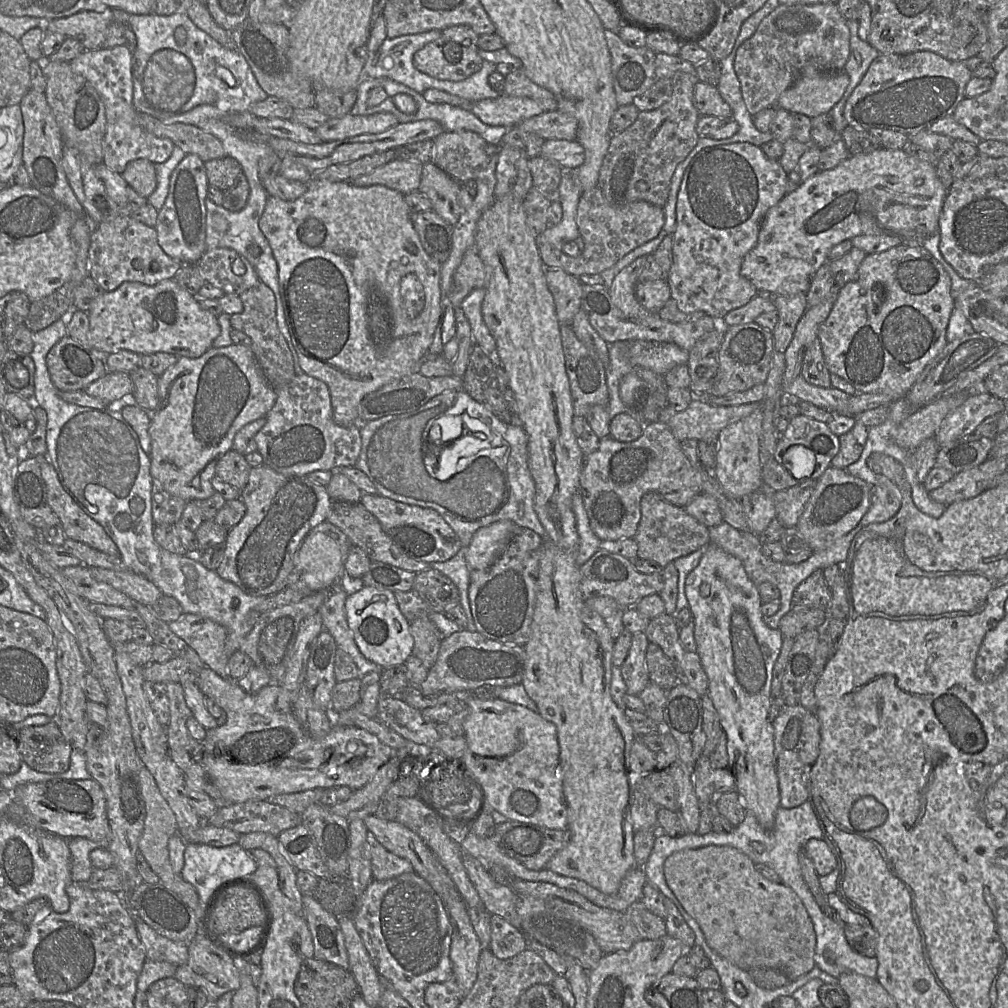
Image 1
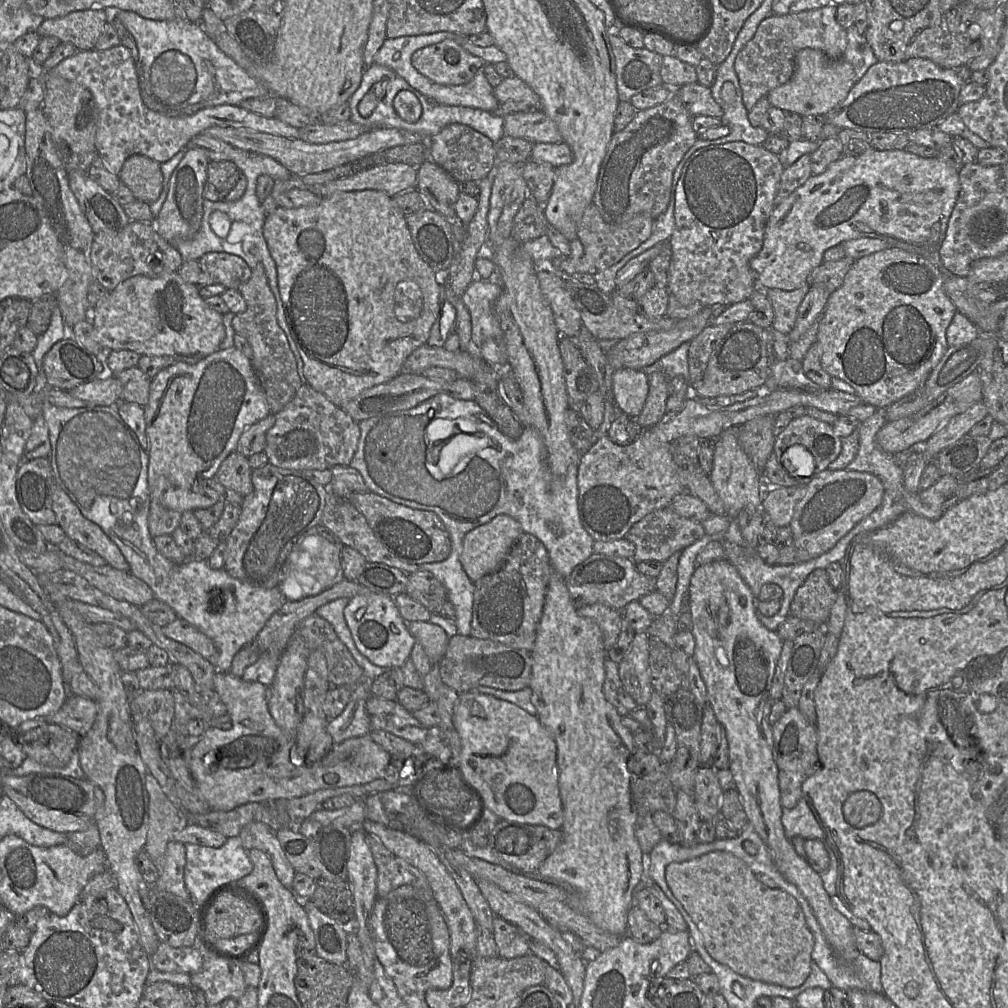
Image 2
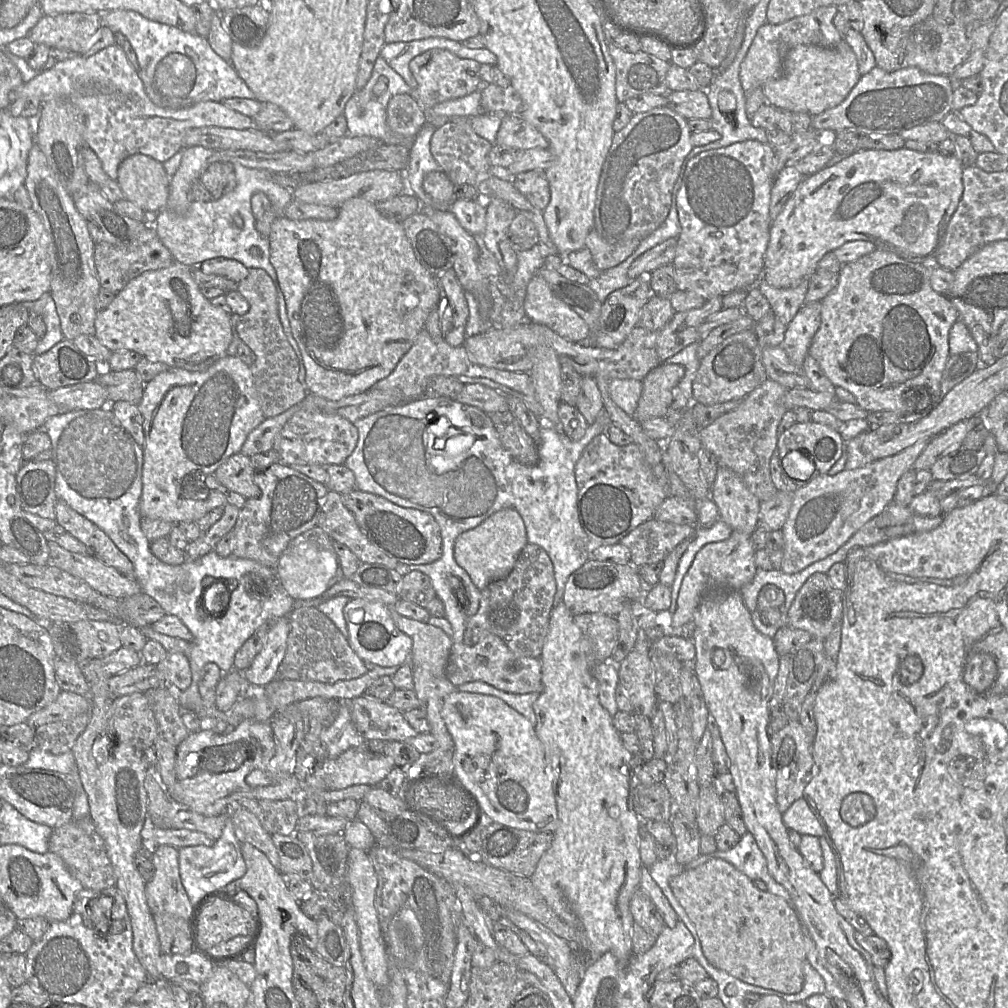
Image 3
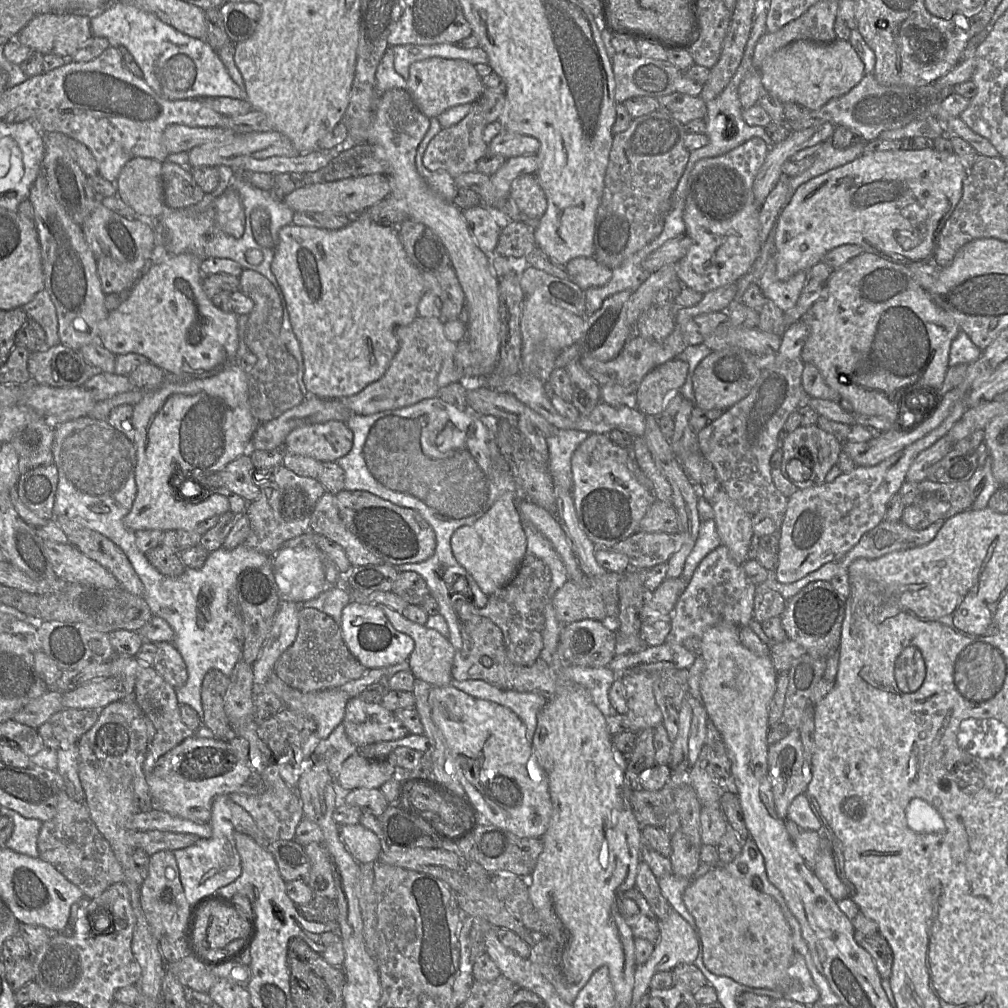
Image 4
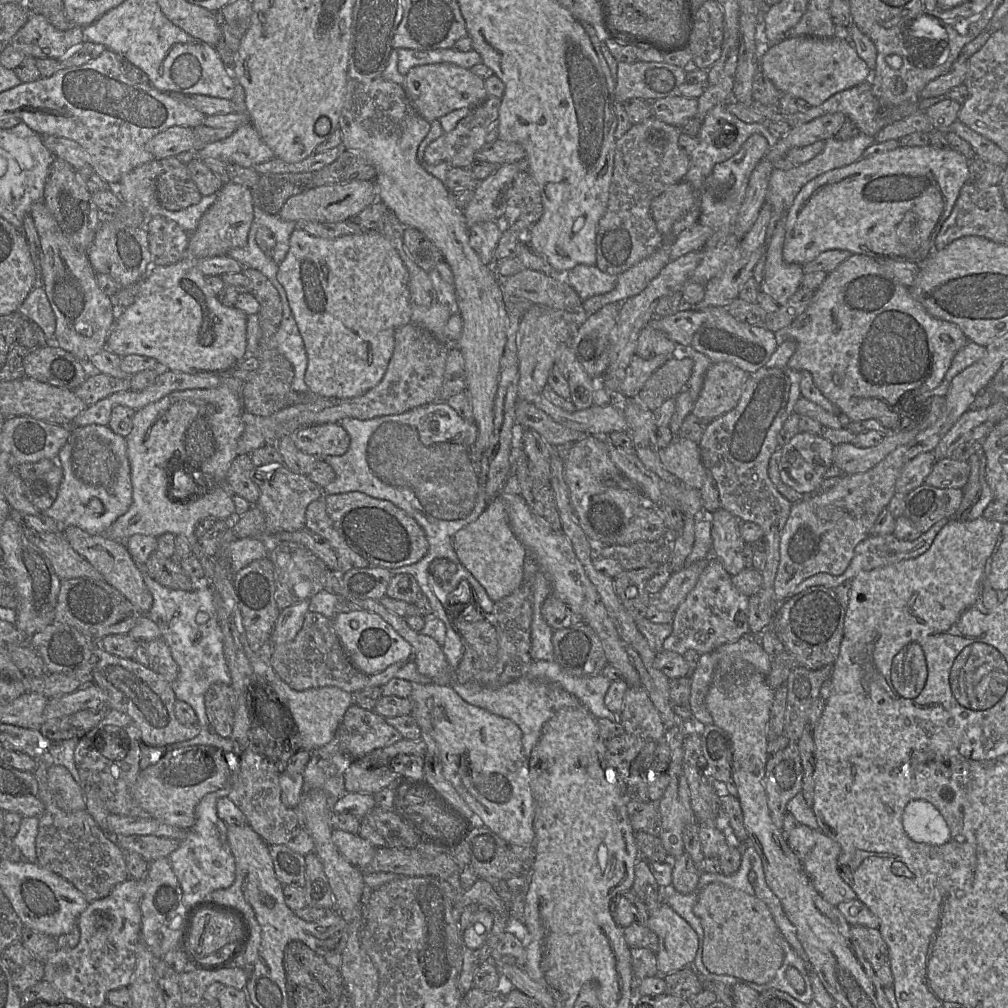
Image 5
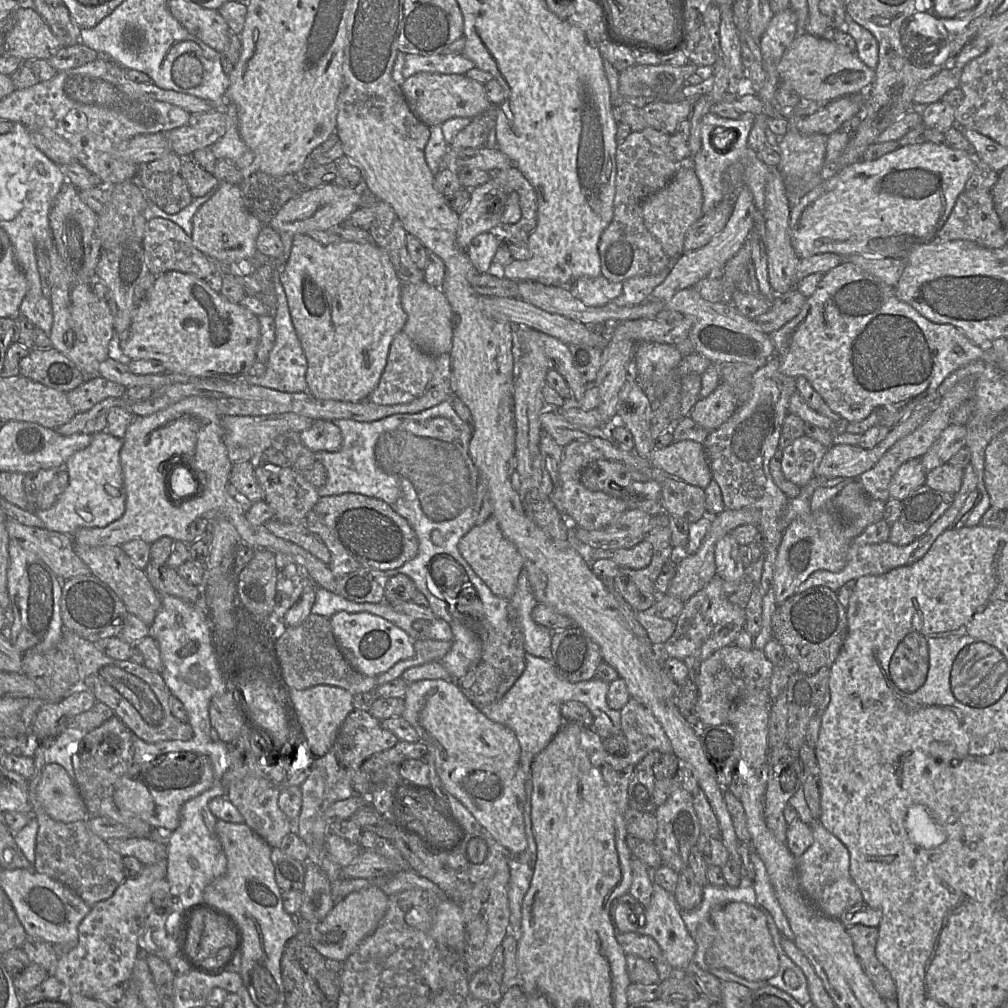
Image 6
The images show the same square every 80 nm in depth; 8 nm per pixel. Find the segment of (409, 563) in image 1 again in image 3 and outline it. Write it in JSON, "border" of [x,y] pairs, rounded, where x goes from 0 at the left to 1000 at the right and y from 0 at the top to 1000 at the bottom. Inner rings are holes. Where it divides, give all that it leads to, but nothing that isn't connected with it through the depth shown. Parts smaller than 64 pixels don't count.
{"border":[[[326,486],[326,488],[324,489],[321,496],[317,515],[315,517],[315,522],[319,524],[332,538],[336,538],[344,542],[354,552],[354,554],[357,556],[358,559],[379,560],[386,563],[392,564],[399,571],[405,569],[406,567],[411,566],[411,565],[407,566],[404,561],[413,561],[413,560],[400,560],[392,555],[388,555],[380,546],[378,546],[376,543],[374,543],[364,535],[364,533],[357,526],[350,510],[340,500],[339,491],[335,488]]]}

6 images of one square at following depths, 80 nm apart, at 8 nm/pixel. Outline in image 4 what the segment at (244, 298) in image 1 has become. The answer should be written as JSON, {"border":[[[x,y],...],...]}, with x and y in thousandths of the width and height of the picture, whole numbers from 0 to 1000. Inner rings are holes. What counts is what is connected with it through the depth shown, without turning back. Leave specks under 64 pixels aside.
{"border":[[[241,267],[237,276],[237,289],[252,300],[247,311],[243,339],[247,347],[255,353],[255,359],[244,371],[248,407],[260,420],[271,417],[295,403],[302,397],[302,392],[295,377],[295,358],[279,337],[281,308],[273,284],[263,274],[249,267]]]}

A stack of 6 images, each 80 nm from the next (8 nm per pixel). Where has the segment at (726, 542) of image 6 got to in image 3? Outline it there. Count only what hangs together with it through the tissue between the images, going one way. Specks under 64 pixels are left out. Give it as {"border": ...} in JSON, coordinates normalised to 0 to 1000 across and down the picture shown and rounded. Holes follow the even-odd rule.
{"border":[[[712,462],[704,493],[713,505],[714,516],[721,519],[727,526],[747,530],[753,521],[755,497],[744,488],[733,471],[721,463]]]}

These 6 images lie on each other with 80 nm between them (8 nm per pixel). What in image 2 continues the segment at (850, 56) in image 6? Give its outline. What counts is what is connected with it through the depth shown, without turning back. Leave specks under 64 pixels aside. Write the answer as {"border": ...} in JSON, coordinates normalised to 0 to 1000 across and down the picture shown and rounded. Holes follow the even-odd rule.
{"border":[[[798,48],[789,56],[789,69],[785,78],[760,94],[766,106],[794,115],[818,114],[832,104],[848,84],[846,65],[836,58],[825,59],[815,51]]]}

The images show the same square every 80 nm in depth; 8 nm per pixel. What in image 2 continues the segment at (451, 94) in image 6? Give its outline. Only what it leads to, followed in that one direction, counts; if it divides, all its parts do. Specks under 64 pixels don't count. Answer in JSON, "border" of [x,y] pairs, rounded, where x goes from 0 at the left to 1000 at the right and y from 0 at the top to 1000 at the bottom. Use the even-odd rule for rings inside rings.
{"border":[[[448,39],[421,47],[409,55],[410,66],[437,84],[459,84],[467,80],[481,62]]]}

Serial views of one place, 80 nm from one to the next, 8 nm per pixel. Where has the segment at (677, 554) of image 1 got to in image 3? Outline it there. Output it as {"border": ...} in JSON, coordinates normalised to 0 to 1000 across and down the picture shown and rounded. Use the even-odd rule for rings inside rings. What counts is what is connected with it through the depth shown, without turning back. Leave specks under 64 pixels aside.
{"border":[[[645,514],[613,539],[626,548],[626,560],[634,563],[658,557],[678,536],[688,533],[692,521],[674,521]]]}

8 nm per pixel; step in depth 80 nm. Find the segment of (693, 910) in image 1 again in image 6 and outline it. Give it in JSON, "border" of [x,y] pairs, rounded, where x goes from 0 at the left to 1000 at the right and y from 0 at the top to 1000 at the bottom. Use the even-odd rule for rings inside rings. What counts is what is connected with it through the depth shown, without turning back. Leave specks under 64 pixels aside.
{"border":[[[738,895],[713,897],[705,903],[709,931],[699,944],[700,955],[720,961],[744,973],[762,972],[773,962],[773,948],[761,919],[761,911],[752,898]]]}

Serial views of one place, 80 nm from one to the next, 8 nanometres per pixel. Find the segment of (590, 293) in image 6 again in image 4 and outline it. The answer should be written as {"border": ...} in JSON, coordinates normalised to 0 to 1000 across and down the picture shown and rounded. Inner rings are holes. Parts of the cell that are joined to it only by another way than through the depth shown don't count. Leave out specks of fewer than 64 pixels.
{"border":[[[572,255],[561,264],[563,277],[581,289],[586,285],[601,283],[607,274],[607,268],[594,262],[589,255]]]}

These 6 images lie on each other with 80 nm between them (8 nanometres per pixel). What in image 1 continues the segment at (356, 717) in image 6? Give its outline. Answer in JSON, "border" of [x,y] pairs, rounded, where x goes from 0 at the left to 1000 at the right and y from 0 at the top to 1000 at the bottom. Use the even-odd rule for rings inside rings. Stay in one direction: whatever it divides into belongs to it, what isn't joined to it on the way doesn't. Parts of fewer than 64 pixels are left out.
{"border":[[[379,690],[374,712],[413,739],[429,742],[437,731],[434,717],[423,715],[417,704],[406,700],[398,691]]]}

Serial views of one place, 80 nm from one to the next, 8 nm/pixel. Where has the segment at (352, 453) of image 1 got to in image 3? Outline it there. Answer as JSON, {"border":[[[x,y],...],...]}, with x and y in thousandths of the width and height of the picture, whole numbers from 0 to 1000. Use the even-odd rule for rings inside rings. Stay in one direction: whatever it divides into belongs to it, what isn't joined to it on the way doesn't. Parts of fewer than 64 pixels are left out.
{"border":[[[294,409],[272,438],[271,446],[277,451],[277,457],[283,461],[341,460],[350,448],[355,438],[355,427],[350,419],[336,412]]]}

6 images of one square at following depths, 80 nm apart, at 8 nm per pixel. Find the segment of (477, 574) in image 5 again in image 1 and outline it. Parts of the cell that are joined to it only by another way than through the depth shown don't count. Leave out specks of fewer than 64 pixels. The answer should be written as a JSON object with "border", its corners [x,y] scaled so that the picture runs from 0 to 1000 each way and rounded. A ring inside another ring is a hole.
{"border":[[[496,516],[475,525],[463,545],[465,563],[479,565],[486,563],[503,543],[512,523],[506,516]]]}

